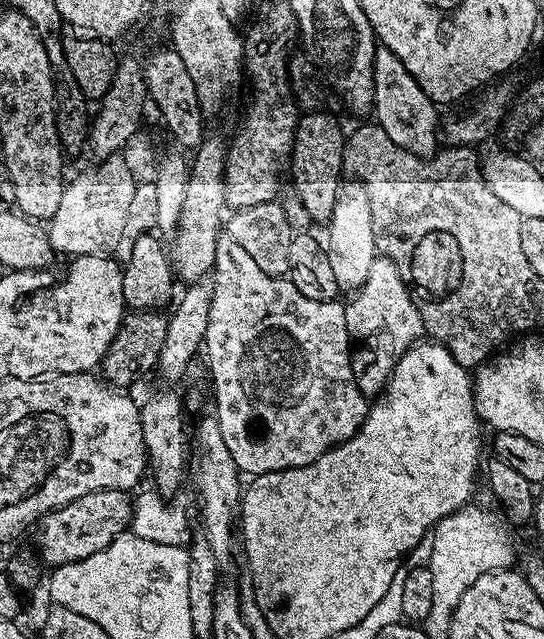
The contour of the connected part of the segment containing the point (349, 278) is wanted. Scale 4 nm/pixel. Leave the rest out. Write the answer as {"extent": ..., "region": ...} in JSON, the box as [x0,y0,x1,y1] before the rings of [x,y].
{"extent":[326,179,378,290],"region":[[[348,179],[341,184],[338,199],[334,203],[332,218],[326,222],[326,229],[328,229],[326,248],[330,268],[334,271],[334,279],[338,279],[341,290],[359,289],[362,283],[366,283],[366,275],[370,275],[370,267],[378,256],[374,239],[374,223],[370,219],[370,199],[366,199],[366,191],[359,181]]]}

